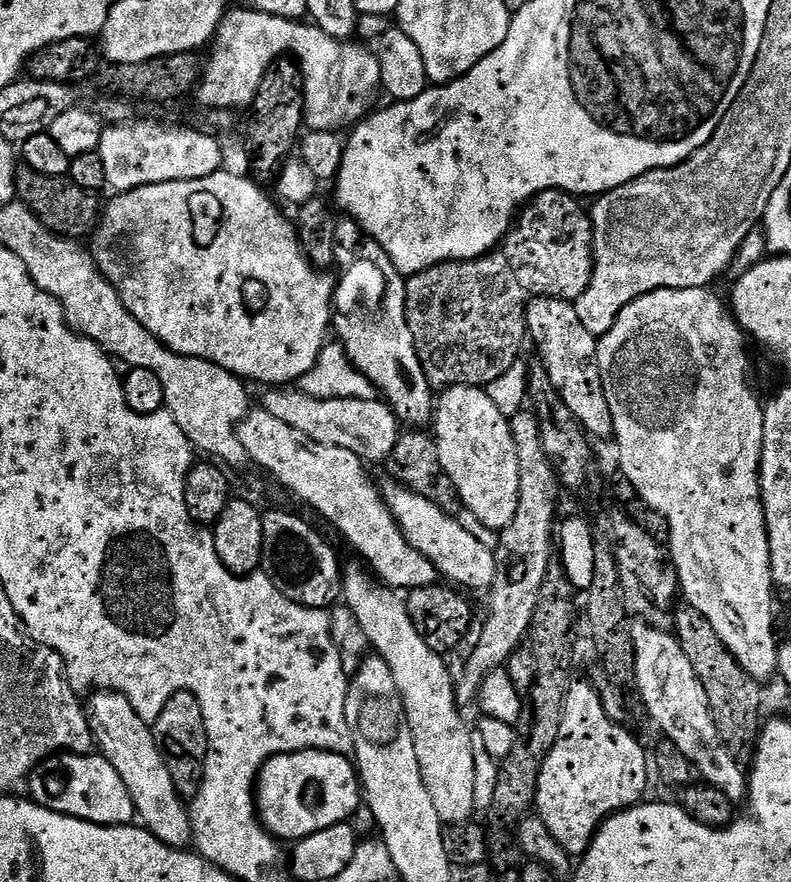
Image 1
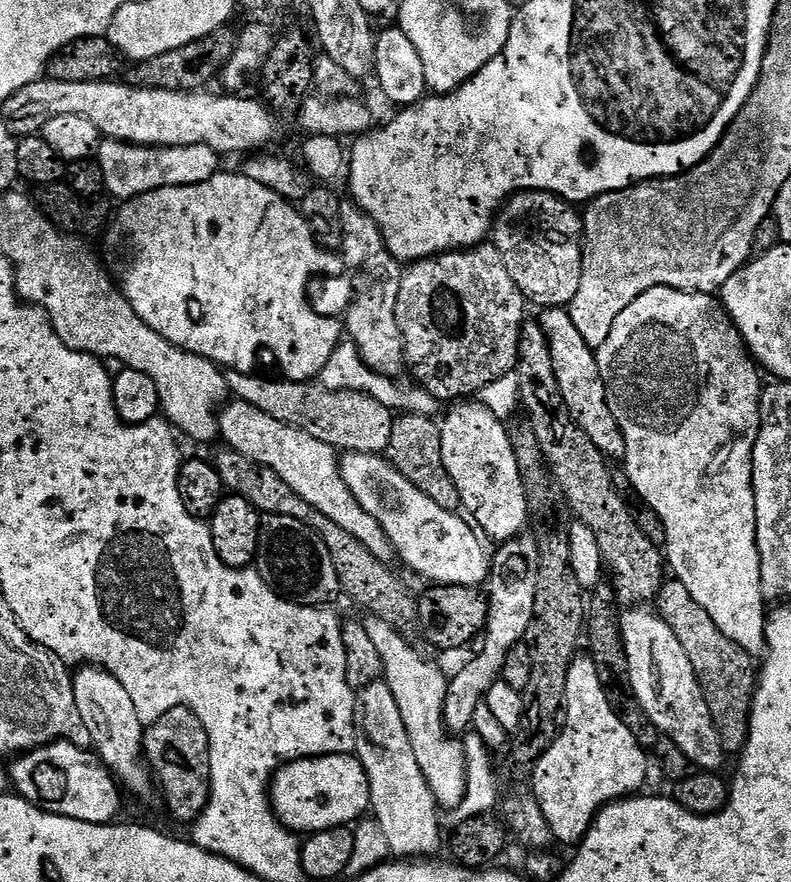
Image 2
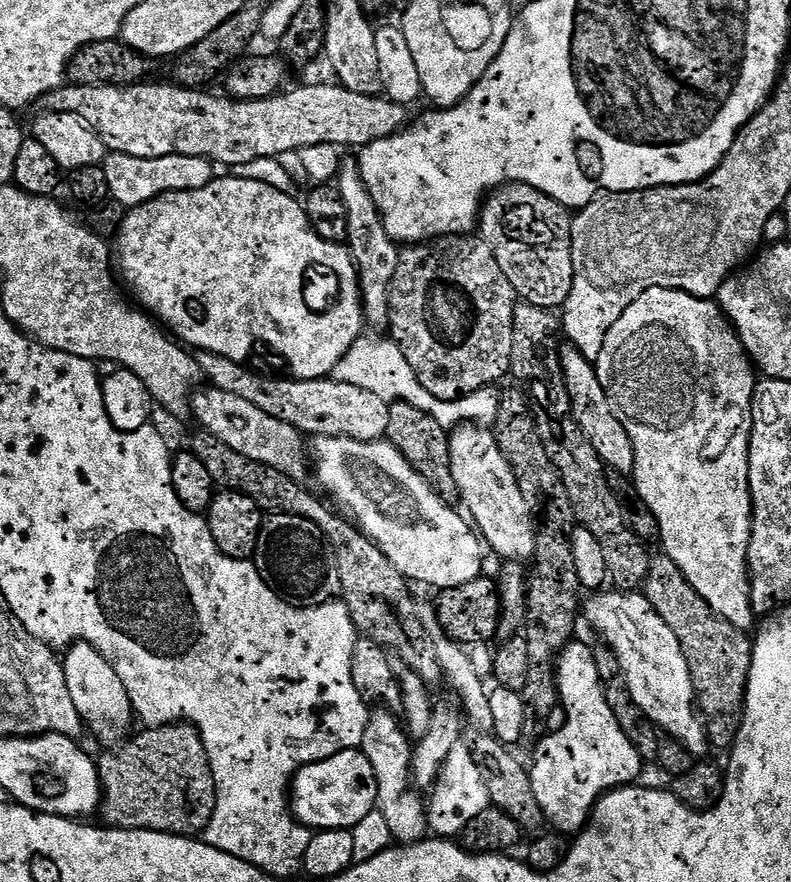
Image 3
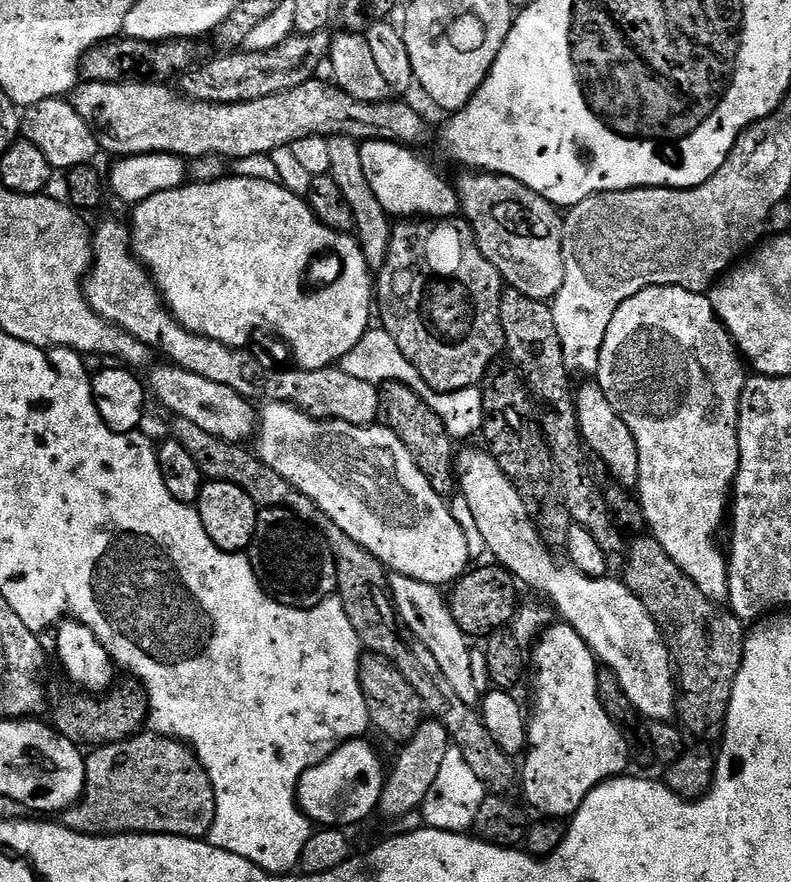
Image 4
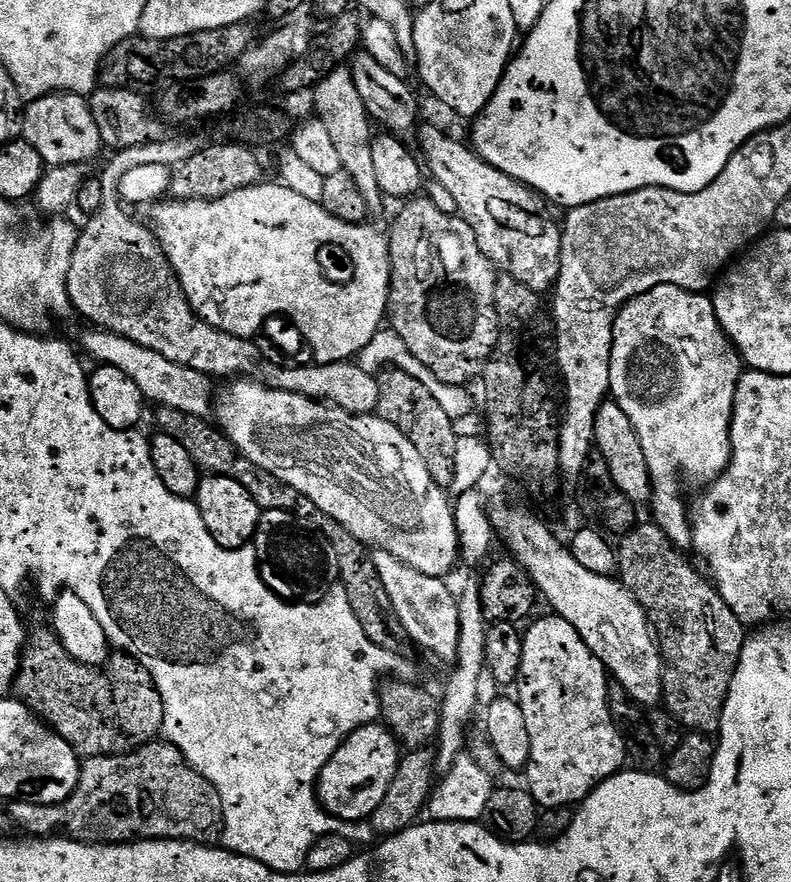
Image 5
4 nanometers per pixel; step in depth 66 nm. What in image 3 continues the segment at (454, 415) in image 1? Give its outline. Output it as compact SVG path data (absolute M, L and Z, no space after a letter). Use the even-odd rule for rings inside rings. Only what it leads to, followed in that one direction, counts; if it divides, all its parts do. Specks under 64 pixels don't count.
M465 422L451 429L448 438L448 461L454 482L460 491L459 503L468 507L467 515L475 531L508 562L528 562L536 554L536 530L532 515L518 490L518 482L510 462L498 450L495 435L487 427Z

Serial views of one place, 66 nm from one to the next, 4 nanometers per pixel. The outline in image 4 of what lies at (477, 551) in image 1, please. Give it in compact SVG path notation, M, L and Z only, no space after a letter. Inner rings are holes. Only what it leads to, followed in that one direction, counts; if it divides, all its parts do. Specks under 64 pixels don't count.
M268 402L258 412L258 431L254 437L254 451L260 461L266 466L270 466L270 470L274 470L274 474L282 474L282 478L286 478L286 482L290 482L298 490L302 490L302 494L306 494L306 498L315 502L331 520L338 522L338 527L346 534L350 534L350 538L354 538L354 542L358 542L358 546L370 550L370 554L374 554L374 558L378 558L389 573L414 578L418 582L445 586L444 584L448 583L451 585L469 571L470 557L466 546L466 534L462 534L462 526L458 526L458 522L453 518L451 507L446 503L445 497L438 495L434 486L430 486L426 474L422 474L418 462L410 454L408 447L401 442L398 434L392 432L391 428L387 426L354 426L350 422L341 420L319 420L317 416L303 412L293 404Z

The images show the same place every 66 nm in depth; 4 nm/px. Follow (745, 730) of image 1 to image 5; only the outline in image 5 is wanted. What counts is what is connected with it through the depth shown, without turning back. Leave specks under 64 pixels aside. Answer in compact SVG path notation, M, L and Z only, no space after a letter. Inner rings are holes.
M637 523L625 536L619 537L616 548L618 579L628 589L628 593L644 607L644 614L658 641L660 655L665 665L671 669L670 674L665 675L662 681L663 707L670 710L672 717L688 732L716 734L720 730L720 719L732 675L740 664L746 628L732 613L730 606L726 606L715 587L696 573L695 566L684 555L657 524Z

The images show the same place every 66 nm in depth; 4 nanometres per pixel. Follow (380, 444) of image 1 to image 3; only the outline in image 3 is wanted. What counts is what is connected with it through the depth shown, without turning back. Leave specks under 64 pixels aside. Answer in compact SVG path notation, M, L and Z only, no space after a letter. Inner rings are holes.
M200 352L198 356L203 379L226 394L238 394L245 402L266 410L270 418L278 418L294 426L301 434L318 436L345 436L362 442L383 440L388 435L390 426L389 401L362 390L359 386L350 386L347 382L338 382L331 378L323 380L298 380L287 378L279 380L276 376L259 376L251 372L239 360L222 358L213 352Z

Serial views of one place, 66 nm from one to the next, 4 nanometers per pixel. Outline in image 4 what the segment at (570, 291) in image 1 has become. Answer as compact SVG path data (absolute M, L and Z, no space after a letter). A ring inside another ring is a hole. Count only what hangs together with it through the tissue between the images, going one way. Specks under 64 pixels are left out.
M468 174L460 188L458 184L458 195L462 201L463 219L471 224L482 254L501 272L507 287L517 288L526 298L555 300L564 281L564 216L561 209L509 176Z

